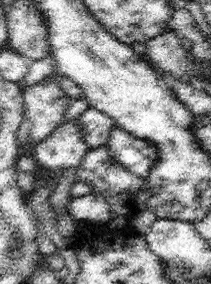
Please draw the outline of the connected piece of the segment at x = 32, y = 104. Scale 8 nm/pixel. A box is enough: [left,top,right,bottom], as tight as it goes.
[25,76,73,142]

